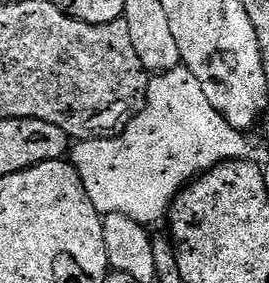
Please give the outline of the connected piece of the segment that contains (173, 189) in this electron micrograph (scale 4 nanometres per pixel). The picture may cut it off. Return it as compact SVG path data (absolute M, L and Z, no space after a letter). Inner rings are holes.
M179 65L151 78L146 87L144 102L117 134L108 139L83 139L75 142L68 159L73 163L80 181L84 181L88 201L92 201L99 215L123 215L132 217L132 221L137 223L151 225L167 218L171 203L190 180L197 179L203 172L210 171L220 163L243 158L247 154L246 138L243 132L228 125L219 111L212 109L196 77L192 77L188 68Z

